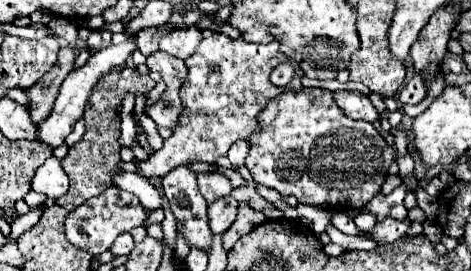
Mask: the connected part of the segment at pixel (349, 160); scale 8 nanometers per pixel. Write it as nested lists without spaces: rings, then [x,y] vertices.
[[[302,88],[300,92],[282,92],[272,98],[268,106],[260,112],[262,132],[252,134],[250,152],[246,158],[246,168],[258,184],[278,190],[282,196],[296,196],[300,204],[324,206],[332,210],[360,210],[374,196],[380,194],[382,184],[388,174],[388,166],[394,162],[396,152],[374,124],[364,120],[348,118],[334,102],[332,92],[324,88]]]

